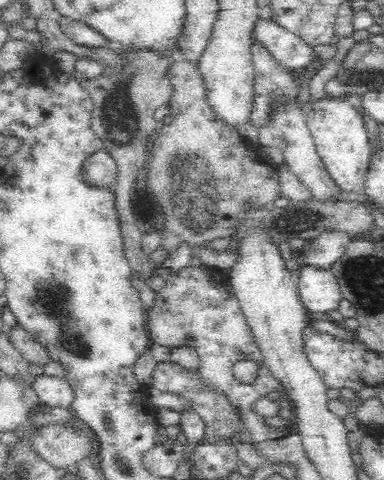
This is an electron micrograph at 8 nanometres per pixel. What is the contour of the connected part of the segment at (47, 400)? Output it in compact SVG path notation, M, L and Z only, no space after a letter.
M41 375L35 378L33 386L41 404L72 410L72 403L76 401L77 397L67 381Z

